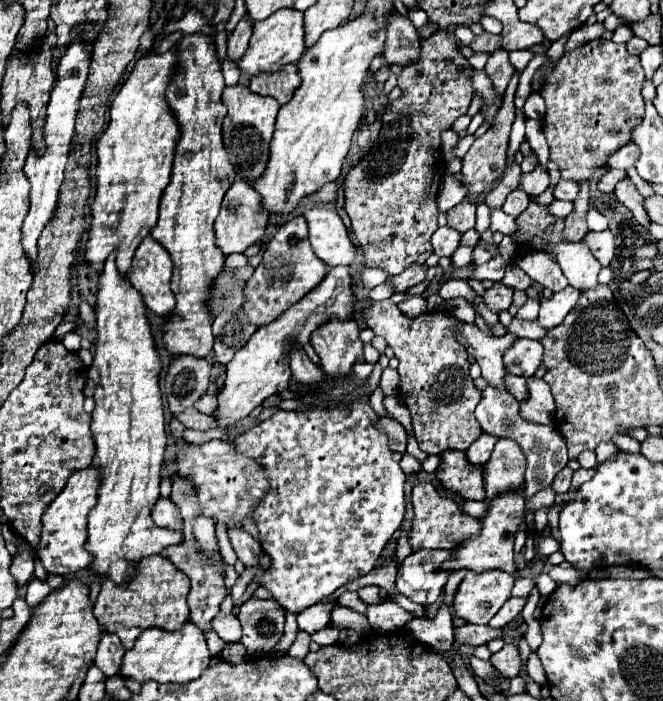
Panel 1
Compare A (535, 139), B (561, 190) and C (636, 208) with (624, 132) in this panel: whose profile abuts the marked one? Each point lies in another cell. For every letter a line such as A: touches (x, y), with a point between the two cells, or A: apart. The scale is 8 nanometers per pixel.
A: touches (545, 140)
B: touches (569, 179)
C: apart

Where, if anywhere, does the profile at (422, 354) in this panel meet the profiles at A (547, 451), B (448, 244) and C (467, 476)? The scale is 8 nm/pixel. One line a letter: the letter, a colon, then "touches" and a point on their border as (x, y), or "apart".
A: touches (474, 414)
B: apart
C: touches (453, 449)

